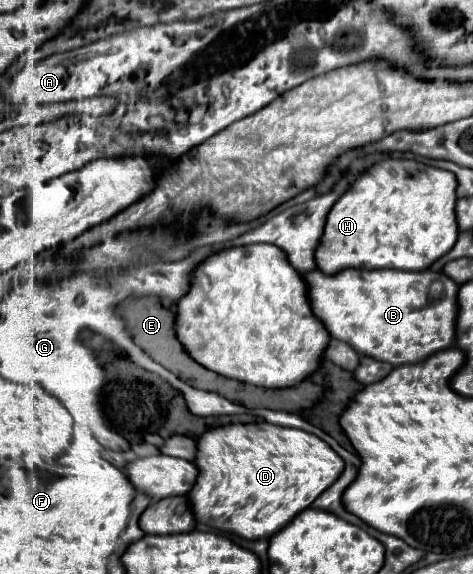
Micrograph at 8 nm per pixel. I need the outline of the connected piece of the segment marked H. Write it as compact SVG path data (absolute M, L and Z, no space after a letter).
M407 157L377 161L351 183L327 213L323 237L315 249L317 267L329 275L347 267L429 269L457 241L455 189L457 179L449 171Z

